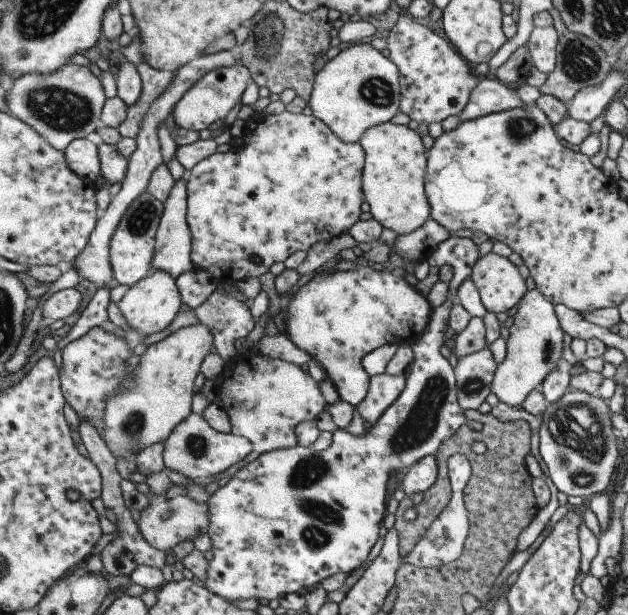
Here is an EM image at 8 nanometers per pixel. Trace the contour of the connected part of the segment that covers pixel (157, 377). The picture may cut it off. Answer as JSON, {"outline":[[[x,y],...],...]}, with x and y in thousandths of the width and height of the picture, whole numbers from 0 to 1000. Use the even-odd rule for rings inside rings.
{"outline":[[[318,524],[290,532],[260,554],[234,564],[218,597],[205,600],[210,610],[194,620],[197,636],[172,646],[166,662],[162,711],[182,743],[204,746],[232,727],[261,722],[283,688],[304,675],[309,621],[320,607],[325,580],[339,572],[338,563],[338,541]]]}

